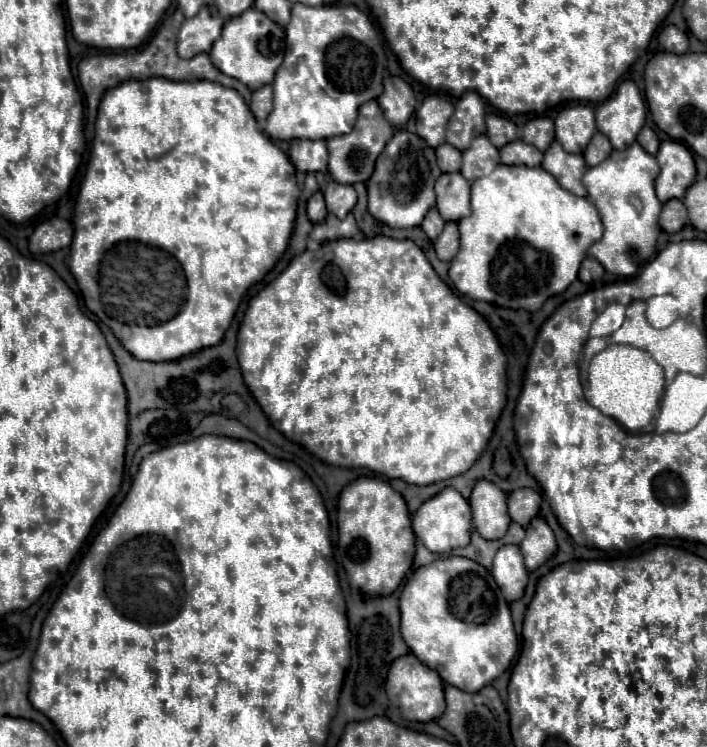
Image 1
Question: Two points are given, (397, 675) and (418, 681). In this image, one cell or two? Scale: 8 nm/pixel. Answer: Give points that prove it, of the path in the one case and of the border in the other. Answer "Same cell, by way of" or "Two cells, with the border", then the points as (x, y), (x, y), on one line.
Same cell, by way of (408, 680)

